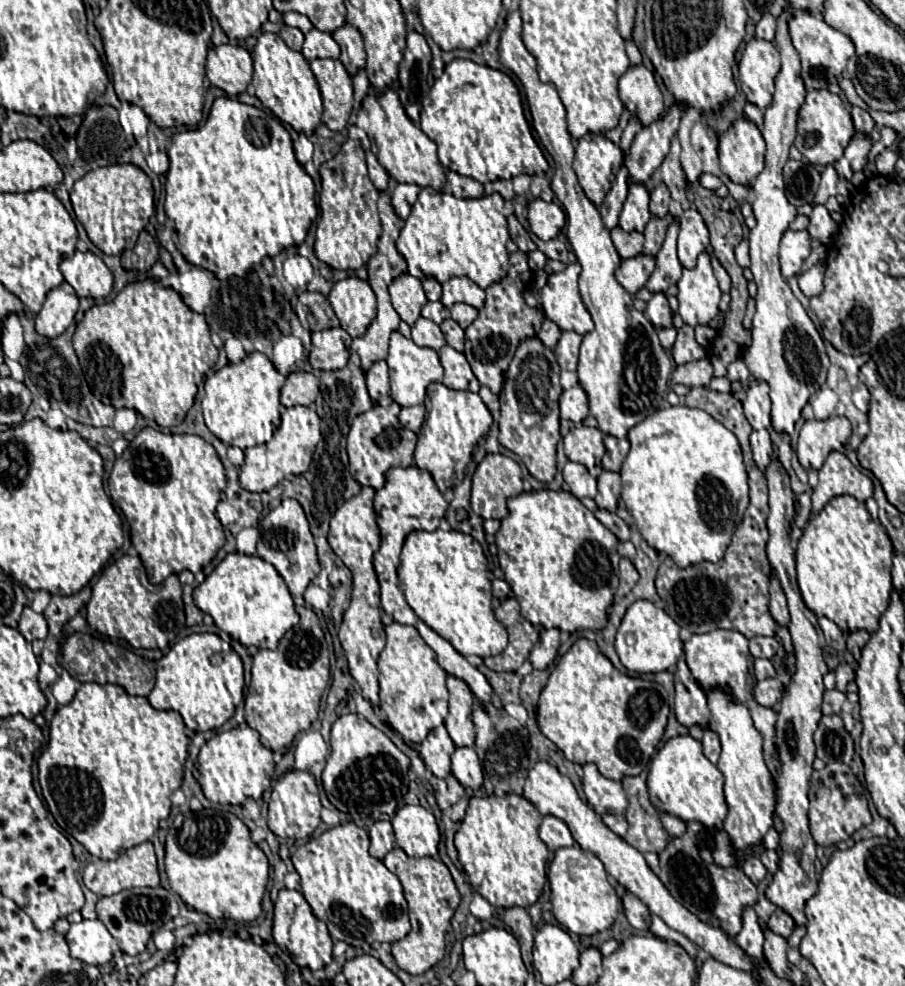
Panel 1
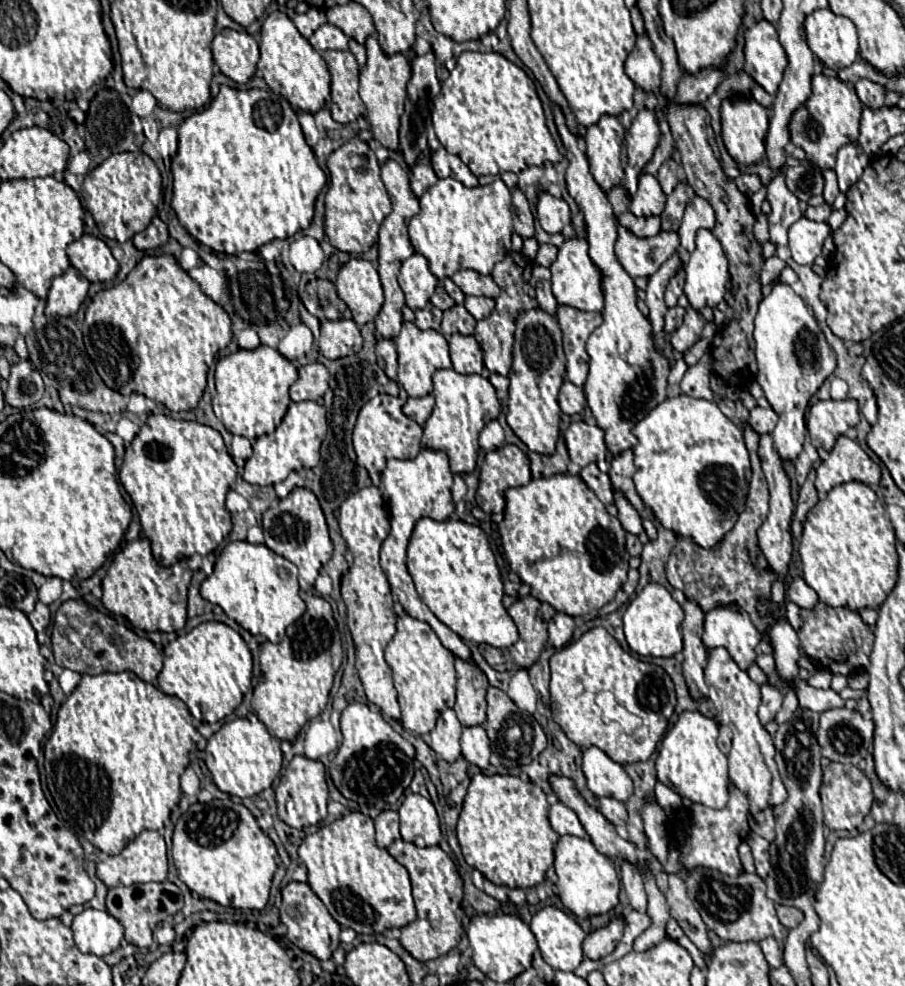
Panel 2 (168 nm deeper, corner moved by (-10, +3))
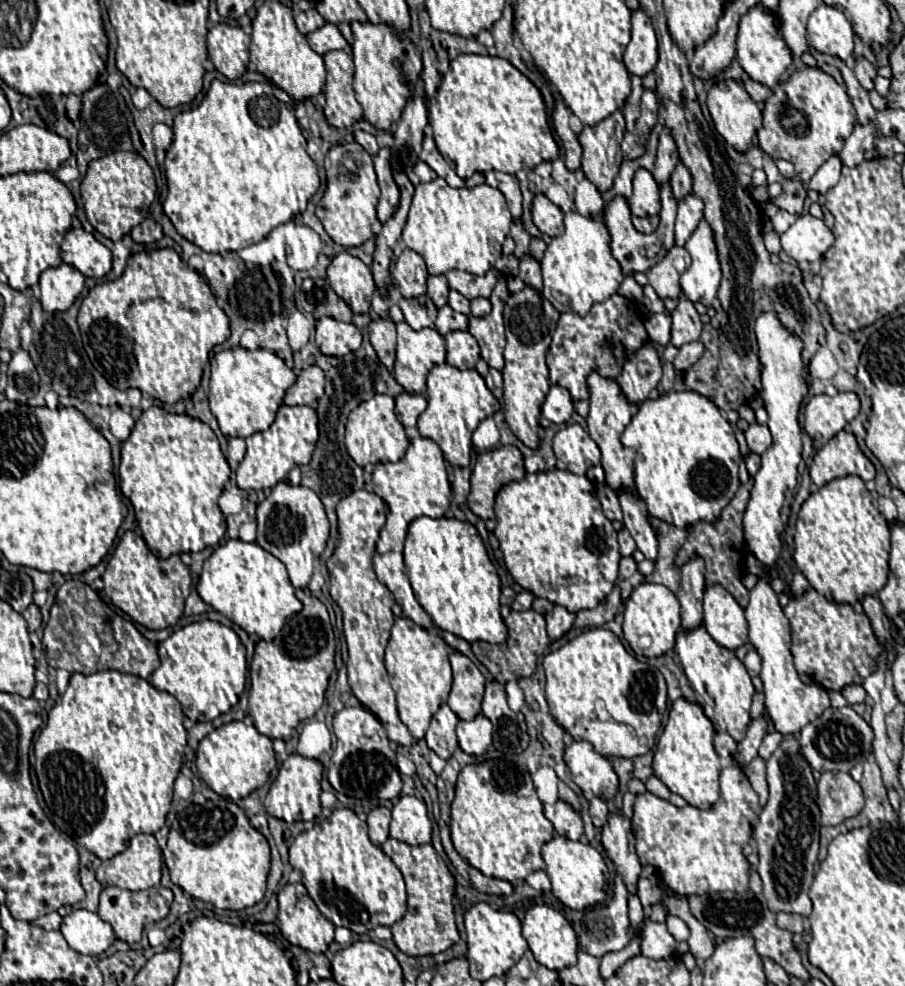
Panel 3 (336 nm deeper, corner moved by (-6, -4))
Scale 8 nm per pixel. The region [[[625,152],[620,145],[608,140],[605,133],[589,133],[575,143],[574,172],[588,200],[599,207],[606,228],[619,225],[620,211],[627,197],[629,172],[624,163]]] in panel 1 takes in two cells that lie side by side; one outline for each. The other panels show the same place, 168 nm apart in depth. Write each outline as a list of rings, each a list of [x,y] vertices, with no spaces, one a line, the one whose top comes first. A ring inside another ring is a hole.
[[[605,133],[585,134],[575,143],[574,172],[586,197],[596,207],[602,205],[606,194],[611,190],[612,183],[616,179],[616,173],[620,171],[624,159],[625,152],[620,145],[616,145],[612,140],[608,140]]]
[[[625,163],[616,173],[616,179],[612,183],[602,205],[599,207],[602,221],[606,228],[612,229],[619,225],[620,211],[627,197],[629,187],[629,172]]]

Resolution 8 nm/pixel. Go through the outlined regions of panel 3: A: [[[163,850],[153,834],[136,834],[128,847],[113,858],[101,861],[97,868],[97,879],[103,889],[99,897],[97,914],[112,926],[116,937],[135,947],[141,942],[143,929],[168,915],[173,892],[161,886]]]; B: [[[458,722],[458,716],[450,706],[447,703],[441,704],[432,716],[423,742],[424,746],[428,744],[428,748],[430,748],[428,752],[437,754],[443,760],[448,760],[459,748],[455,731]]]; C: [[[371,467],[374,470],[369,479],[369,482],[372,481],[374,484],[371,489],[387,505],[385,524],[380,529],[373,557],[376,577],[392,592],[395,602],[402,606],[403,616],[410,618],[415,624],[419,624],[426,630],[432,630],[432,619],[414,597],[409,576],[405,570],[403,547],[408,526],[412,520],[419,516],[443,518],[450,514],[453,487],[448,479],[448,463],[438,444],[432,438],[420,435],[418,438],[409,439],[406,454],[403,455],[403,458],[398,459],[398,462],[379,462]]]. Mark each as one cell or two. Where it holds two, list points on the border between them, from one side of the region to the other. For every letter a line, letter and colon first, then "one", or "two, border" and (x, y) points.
A: two, border (160, 885), (137, 890), (125, 889), (117, 885), (106, 885), (103, 887)
B: one
C: one

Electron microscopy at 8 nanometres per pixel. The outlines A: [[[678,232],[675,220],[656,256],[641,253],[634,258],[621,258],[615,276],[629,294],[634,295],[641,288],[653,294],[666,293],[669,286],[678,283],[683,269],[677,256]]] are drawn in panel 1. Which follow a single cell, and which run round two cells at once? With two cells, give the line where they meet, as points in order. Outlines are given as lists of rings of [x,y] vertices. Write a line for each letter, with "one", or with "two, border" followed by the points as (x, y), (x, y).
A: two, border (655, 256), (653, 270), (643, 284), (644, 287)

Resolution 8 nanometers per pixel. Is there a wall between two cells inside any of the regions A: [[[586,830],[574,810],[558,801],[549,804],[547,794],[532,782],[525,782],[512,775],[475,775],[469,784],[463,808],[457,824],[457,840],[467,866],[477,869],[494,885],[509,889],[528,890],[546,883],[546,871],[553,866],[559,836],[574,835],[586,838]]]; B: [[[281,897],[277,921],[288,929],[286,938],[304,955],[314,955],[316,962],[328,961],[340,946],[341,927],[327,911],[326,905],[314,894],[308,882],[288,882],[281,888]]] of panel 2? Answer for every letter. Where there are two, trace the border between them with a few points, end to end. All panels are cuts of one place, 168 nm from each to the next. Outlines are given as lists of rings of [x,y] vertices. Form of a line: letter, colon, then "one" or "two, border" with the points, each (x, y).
A: two, border (551, 804), (548, 810), (549, 825), (559, 835)
B: one

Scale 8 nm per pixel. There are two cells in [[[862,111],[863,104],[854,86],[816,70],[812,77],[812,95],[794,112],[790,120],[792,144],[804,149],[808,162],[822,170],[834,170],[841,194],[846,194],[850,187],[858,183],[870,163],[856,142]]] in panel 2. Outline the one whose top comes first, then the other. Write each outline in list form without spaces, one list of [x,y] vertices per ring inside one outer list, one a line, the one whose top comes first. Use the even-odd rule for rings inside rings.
[[[816,70],[812,77],[812,95],[790,120],[791,142],[804,149],[808,162],[822,170],[833,170],[838,150],[858,139],[862,111],[863,104],[854,86]]]
[[[857,142],[846,144],[838,150],[833,170],[837,175],[841,194],[846,194],[850,187],[858,183],[869,163],[868,157],[860,150]]]

